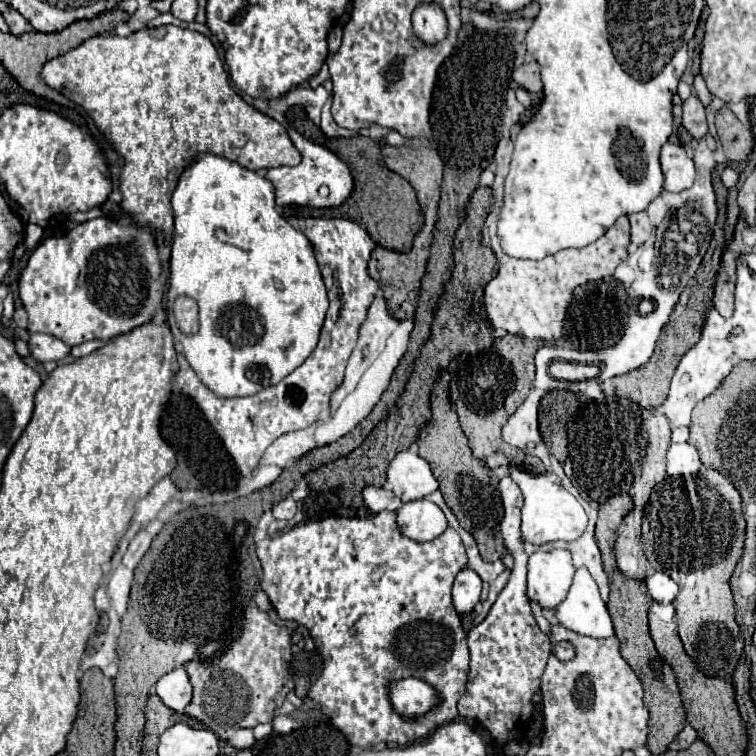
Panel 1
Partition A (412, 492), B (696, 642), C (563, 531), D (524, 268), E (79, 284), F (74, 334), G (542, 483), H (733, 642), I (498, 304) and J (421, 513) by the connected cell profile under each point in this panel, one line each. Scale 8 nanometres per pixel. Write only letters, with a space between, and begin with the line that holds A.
A
B H
C G
D I
E F
J

